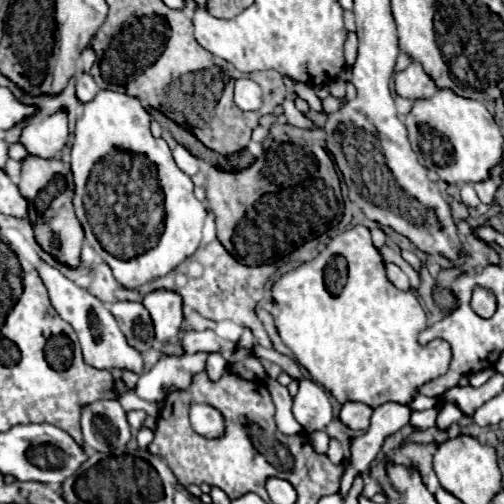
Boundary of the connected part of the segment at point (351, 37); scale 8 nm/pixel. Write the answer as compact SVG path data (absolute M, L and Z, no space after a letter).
M348 32L346 44L344 44L344 56L346 56L346 64L352 66L356 60L356 46L358 46L358 38L356 32Z

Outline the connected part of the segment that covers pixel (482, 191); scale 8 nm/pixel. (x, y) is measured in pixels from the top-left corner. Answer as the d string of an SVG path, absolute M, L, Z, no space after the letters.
M492 178L482 180L482 182L476 182L476 184L472 184L472 186L474 186L476 194L480 196L480 200L482 200L484 204L490 204L490 202L492 202L492 196L494 196L494 192L496 192L496 182L494 182Z

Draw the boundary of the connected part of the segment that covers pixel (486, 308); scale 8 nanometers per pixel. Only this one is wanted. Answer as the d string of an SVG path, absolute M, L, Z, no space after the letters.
M476 288L474 294L472 294L472 308L476 314L480 314L482 318L488 318L494 314L496 310L496 300L494 300L494 294L490 290L484 290L484 288Z

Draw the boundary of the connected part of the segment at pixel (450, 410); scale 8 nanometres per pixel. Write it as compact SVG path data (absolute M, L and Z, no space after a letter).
M448 402L448 404L444 404L442 410L440 410L440 414L438 414L438 418L436 418L436 426L442 428L442 430L446 430L452 422L458 422L460 418L462 418L462 410L460 410L456 404Z

